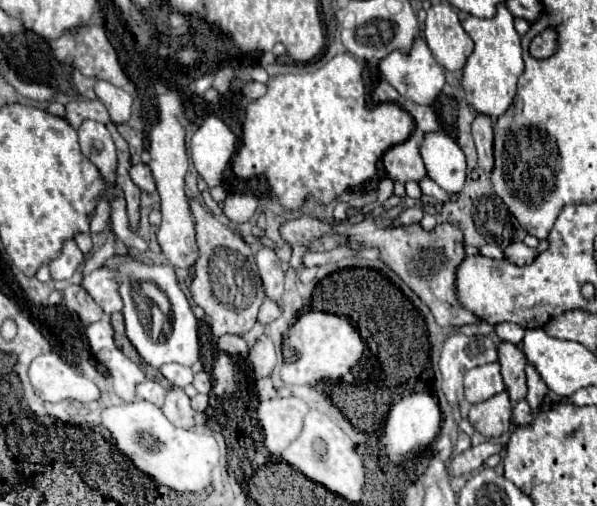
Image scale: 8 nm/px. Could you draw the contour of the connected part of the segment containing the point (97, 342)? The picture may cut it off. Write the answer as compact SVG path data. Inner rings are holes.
M104 317L96 323L92 323L88 329L86 329L86 337L88 337L88 343L90 343L90 349L94 353L98 353L100 349L104 347L112 347L114 345L114 337L112 337L112 325L110 325L110 319Z

